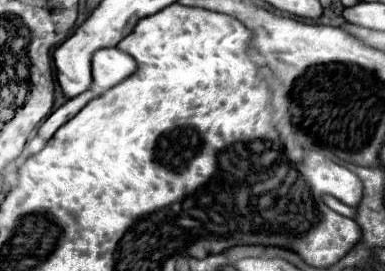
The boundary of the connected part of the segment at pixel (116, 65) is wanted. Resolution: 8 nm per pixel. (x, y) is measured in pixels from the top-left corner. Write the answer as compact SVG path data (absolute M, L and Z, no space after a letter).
M103 48L93 56L93 90L105 92L135 72L135 60L119 48Z

